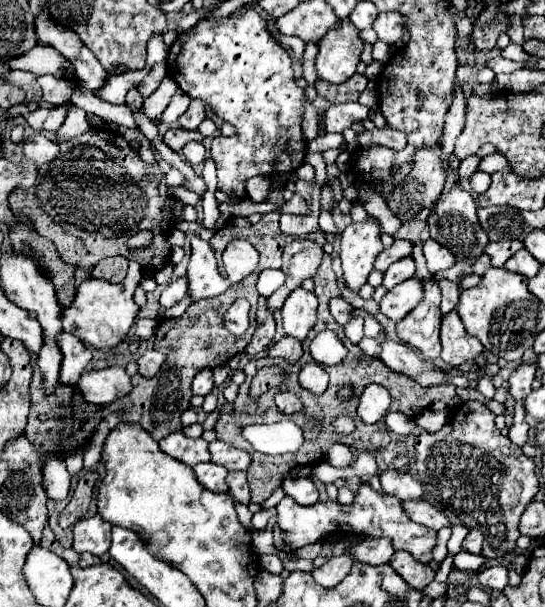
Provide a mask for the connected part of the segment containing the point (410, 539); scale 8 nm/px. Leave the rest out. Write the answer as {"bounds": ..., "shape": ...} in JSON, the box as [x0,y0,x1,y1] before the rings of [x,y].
{"bounds":[277,483,437,563],"shape":[[[367,483],[360,484],[355,501],[351,505],[341,505],[339,501],[317,501],[315,505],[303,507],[285,495],[277,505],[277,515],[279,515],[279,527],[287,533],[289,545],[293,549],[317,543],[325,533],[345,531],[351,535],[361,533],[367,537],[387,537],[391,539],[395,551],[403,549],[411,553],[417,561],[429,563],[433,559],[433,547],[437,541],[437,531],[413,523],[405,515],[403,503],[397,497],[391,497],[387,493],[375,493]]]}

